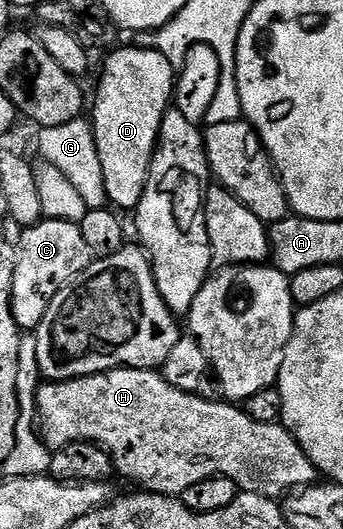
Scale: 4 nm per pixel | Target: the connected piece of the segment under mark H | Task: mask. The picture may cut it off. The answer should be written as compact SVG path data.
M119 367L113 371L103 371L97 375L87 375L77 379L67 379L61 383L44 381L39 384L40 388L36 391L34 402L36 404L36 417L38 420L38 430L44 439L44 443L53 449L59 449L71 443L95 443L96 446L104 448L112 456L112 466L117 476L121 475L124 479L129 479L132 483L137 483L137 488L153 495L170 495L178 497L190 489L190 485L198 485L198 481L206 481L210 477L230 477L239 485L241 492L250 495L261 495L267 499L279 500L297 489L311 487L317 482L318 472L316 466L306 457L306 453L298 445L298 441L280 423L263 423L254 421L244 412L243 406L233 405L228 401L216 399L203 399L203 394L193 393L176 389L166 381L163 374L156 369L145 369L142 367Z

